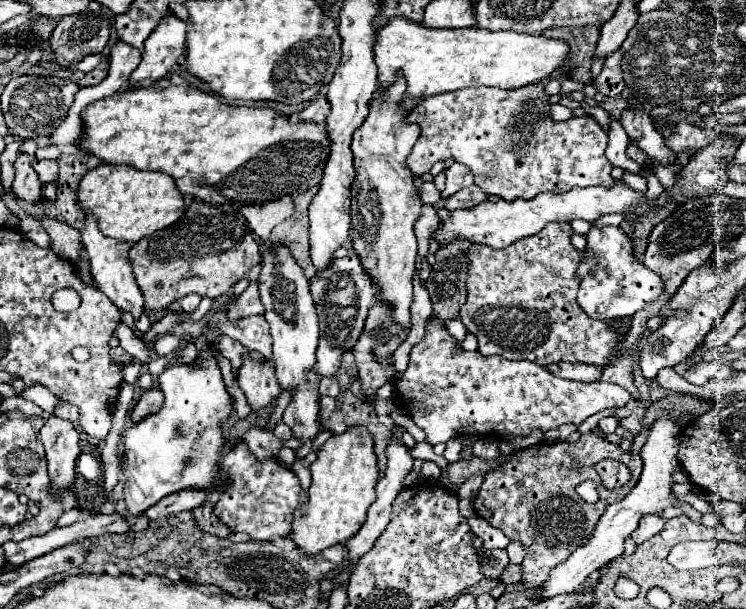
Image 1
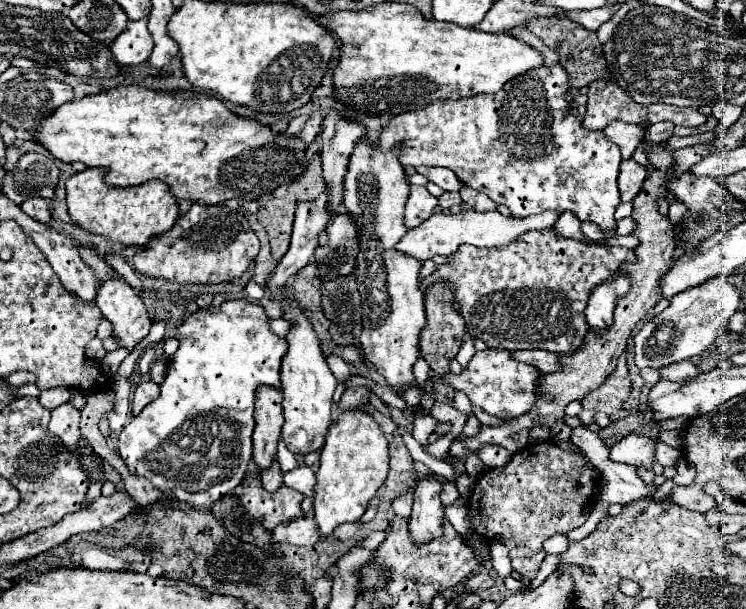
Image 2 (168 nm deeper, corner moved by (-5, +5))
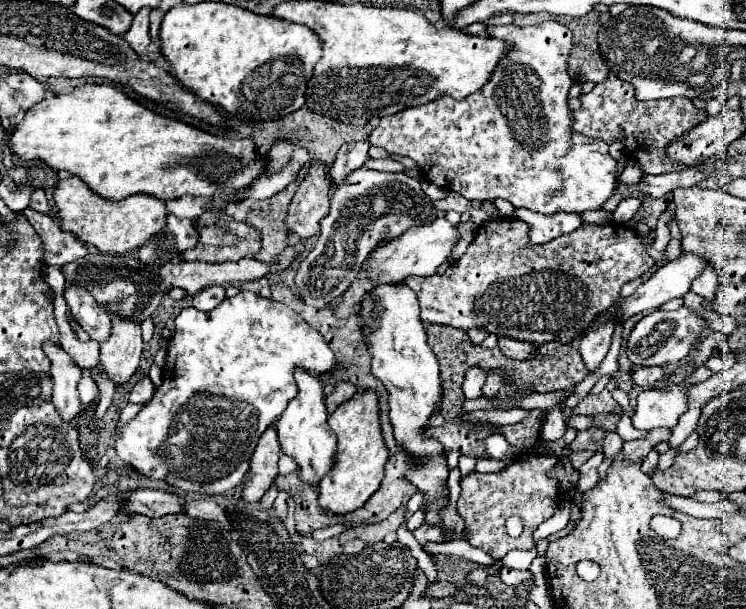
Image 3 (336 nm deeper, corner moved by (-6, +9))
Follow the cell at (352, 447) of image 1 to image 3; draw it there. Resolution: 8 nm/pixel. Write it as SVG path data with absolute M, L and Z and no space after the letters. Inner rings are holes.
M362 391L338 405L338 409L332 415L328 415L328 425L336 433L338 445L332 469L318 483L318 505L320 509L324 509L324 513L334 513L338 517L352 513L360 509L380 487L380 481L384 477L384 465L390 457L390 451L382 439L378 413L378 395L372 391Z

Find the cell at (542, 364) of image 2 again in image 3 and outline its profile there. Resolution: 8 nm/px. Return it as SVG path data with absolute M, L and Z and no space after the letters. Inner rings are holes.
M498 337L498 347L500 351L516 361L526 361L528 357L532 357L532 349L536 345L526 343L526 341L516 341L516 339L508 339L508 337Z

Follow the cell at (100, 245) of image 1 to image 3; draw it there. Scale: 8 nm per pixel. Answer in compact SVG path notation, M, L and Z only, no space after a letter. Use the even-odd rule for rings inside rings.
M112 317L112 333L104 345L100 345L100 365L108 377L120 385L132 377L142 355L140 325L124 321L124 317Z

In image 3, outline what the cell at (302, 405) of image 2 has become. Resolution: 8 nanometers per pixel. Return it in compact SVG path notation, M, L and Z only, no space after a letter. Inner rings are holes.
M296 369L294 373L298 395L288 403L282 417L276 421L280 447L286 455L290 455L300 467L300 479L308 485L318 485L318 481L332 469L332 457L336 451L336 435L326 425L326 405L324 405L324 379L314 377L306 369Z

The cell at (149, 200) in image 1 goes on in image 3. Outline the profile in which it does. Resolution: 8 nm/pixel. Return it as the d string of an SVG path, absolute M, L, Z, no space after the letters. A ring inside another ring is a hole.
M80 177L60 179L54 189L54 201L58 205L60 227L76 235L80 241L98 247L104 253L128 253L132 249L138 249L152 235L156 235L162 225L166 225L168 217L166 203L156 197L132 195L122 201L108 201L88 191L88 185L84 185Z

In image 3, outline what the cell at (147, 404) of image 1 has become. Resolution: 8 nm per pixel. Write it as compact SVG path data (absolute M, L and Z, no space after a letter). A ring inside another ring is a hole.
M144 377L130 391L130 403L136 403L136 405L148 403L152 399L152 395L154 395L154 383L150 381L150 377Z

